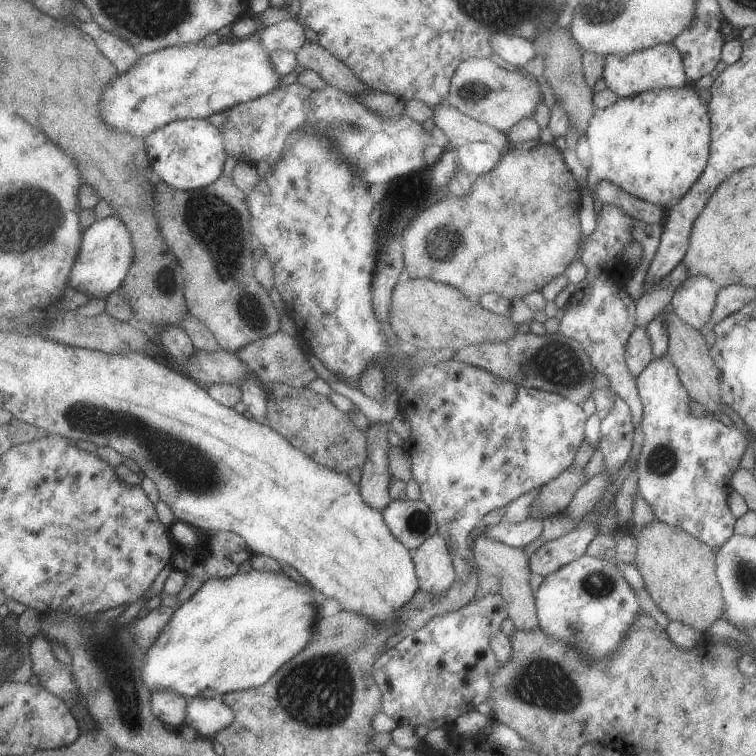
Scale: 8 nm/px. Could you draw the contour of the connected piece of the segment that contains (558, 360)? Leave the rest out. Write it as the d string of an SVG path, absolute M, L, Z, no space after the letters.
M529 331L526 334L515 334L514 338L506 342L470 345L459 349L452 359L483 368L501 379L518 383L529 389L562 395L575 406L579 406L587 398L591 399L594 392L595 368L591 366L590 358L583 350L582 344L558 332L537 336Z

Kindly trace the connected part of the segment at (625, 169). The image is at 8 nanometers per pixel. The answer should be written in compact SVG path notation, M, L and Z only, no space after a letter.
M692 83L681 88L647 90L629 98L619 98L607 108L595 109L587 124L587 144L590 150L587 169L589 186L605 180L639 200L661 208L671 208L693 186L707 166L710 144L707 105L698 98Z

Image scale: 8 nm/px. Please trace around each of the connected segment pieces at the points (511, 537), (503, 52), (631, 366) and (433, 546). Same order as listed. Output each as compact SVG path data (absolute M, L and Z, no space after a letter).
M529 518L520 524L505 524L501 522L495 526L487 525L482 536L489 536L511 547L526 548L543 534L543 520Z
M509 33L491 34L491 46L494 53L514 66L527 66L527 62L531 62L538 54L535 42Z
M634 326L626 343L625 368L633 378L636 378L651 360L651 344L649 344L645 326Z
M439 533L423 542L414 554L421 591L441 595L457 581L455 564L445 538Z

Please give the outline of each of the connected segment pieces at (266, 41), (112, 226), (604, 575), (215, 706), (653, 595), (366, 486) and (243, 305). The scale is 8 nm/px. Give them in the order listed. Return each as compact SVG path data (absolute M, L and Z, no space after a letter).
M293 18L267 26L259 33L259 40L271 53L284 49L295 52L295 54L298 54L299 50L303 50L303 46L309 42L303 24Z
M115 215L103 220L98 219L83 234L83 247L74 270L71 270L70 286L91 300L106 300L115 290L122 287L134 261L134 243L125 222Z
M584 553L542 577L535 598L543 634L571 646L587 664L597 664L614 653L629 626L633 626L633 620L641 614L635 592L611 560L599 560Z
M195 698L189 700L184 724L193 726L202 737L215 740L221 730L235 722L233 708L223 698Z
M656 519L651 520L649 526L645 524L645 528L636 529L635 540L637 552L634 566L641 574L651 601L668 616L670 622L681 622L705 634L715 620L722 618L723 613L721 592L714 572L713 550L687 532L664 525Z
M377 422L368 431L369 458L362 468L362 479L360 480L363 500L379 512L383 512L392 502L390 496L392 445L389 442L391 430L389 422Z
M222 176L222 178L219 178L219 181L211 184L209 187L195 191L178 190L177 188L170 186L167 182L156 177L155 202L157 202L157 204L155 204L155 208L157 208L157 210L155 210L155 214L157 214L159 222L162 223L163 236L165 236L167 244L171 246L171 250L173 250L174 254L178 256L181 266L183 266L187 278L186 298L190 314L195 316L199 322L203 322L203 324L205 324L207 328L215 334L215 338L217 338L221 349L230 353L238 353L239 350L243 350L243 346L247 347L250 344L253 344L253 342L273 336L273 334L280 331L279 324L281 324L281 316L279 316L279 312L275 310L275 304L271 302L269 290L259 282L258 275L255 274L255 270L258 269L258 259L253 256L253 253L256 252L256 237L255 234L253 234L253 228L251 227L250 203L247 202L246 196L245 192L243 192L235 182L233 182L233 178L231 178L231 176Z

